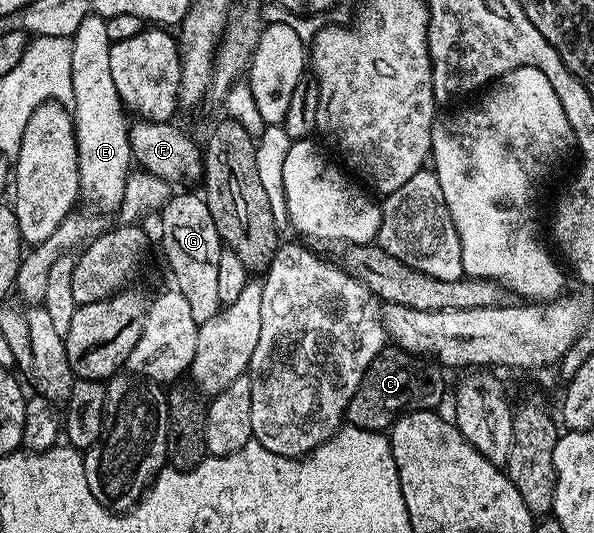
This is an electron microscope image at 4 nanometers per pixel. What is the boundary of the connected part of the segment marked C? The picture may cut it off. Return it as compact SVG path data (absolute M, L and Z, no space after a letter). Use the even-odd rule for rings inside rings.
M386 347L374 359L374 363L370 363L366 375L362 375L362 383L348 404L347 424L359 429L384 431L409 406L412 409L439 410L440 400L444 397L443 372L445 370L439 361L413 356L405 349Z

